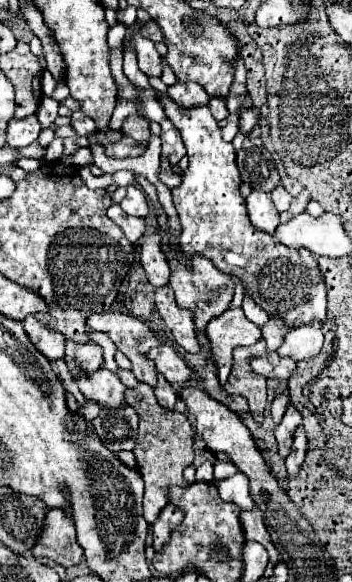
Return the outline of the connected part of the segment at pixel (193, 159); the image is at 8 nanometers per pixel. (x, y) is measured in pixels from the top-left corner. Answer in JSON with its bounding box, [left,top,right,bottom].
[157,93,327,327]

